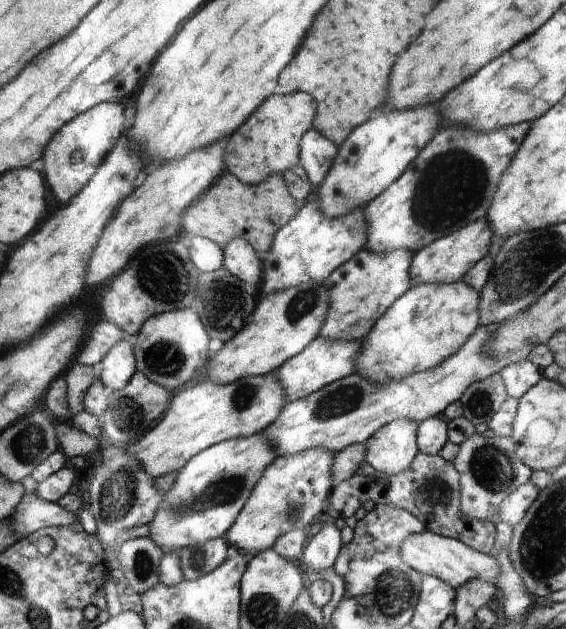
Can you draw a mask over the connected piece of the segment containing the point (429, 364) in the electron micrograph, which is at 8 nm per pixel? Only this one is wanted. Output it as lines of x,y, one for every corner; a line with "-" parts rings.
463,280
417,285
409,289
363,338
362,351
355,361
356,372
371,383
386,384
437,368
474,335
481,323
481,301
480,293

